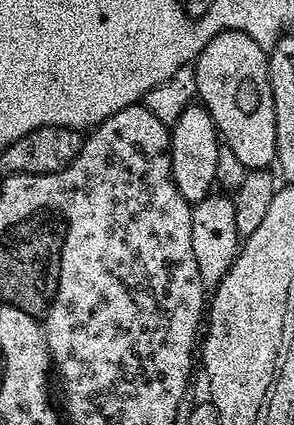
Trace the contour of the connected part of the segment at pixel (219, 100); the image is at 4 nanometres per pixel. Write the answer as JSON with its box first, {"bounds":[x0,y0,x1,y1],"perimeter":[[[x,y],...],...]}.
{"bounds":[192,29,276,169],"perimeter":[[[223,29],[219,35],[212,37],[212,41],[208,41],[208,45],[204,45],[204,49],[192,64],[195,89],[201,106],[212,117],[221,142],[236,155],[236,159],[245,169],[266,169],[275,162],[276,122],[267,54],[267,48],[263,44],[252,41],[249,31]]]}

